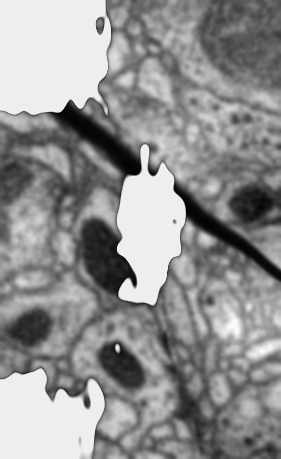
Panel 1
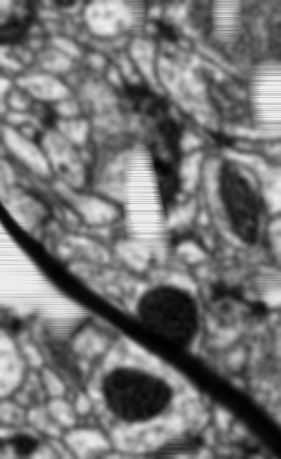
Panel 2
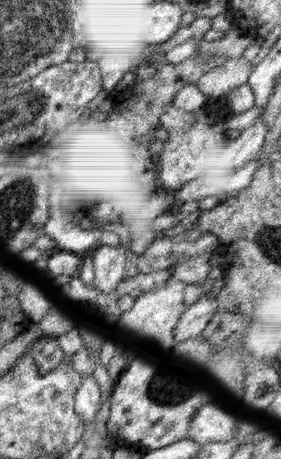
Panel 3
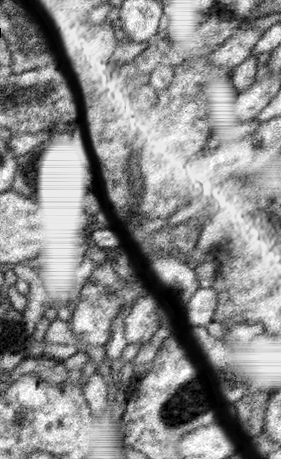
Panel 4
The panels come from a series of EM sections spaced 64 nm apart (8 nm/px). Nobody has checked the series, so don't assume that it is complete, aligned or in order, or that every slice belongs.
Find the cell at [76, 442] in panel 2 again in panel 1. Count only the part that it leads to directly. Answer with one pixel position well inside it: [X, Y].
[109, 417]

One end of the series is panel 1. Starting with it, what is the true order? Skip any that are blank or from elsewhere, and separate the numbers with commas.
1, 4, 3, 2

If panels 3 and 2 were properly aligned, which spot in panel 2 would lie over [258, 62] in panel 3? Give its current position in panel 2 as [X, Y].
[0, 69]

